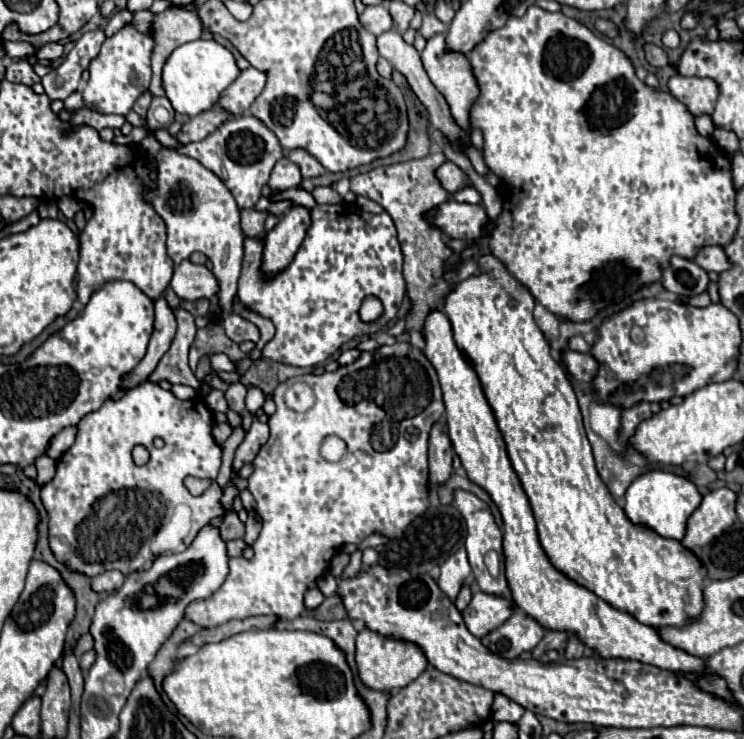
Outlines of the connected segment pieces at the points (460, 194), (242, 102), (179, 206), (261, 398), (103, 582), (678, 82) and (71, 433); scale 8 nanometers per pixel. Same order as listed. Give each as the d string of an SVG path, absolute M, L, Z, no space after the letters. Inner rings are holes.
M465 187L465 189L457 191L457 193L453 195L453 199L455 199L455 201L461 201L461 203L481 203L481 195L479 195L479 191L473 189L473 187Z
M255 67L241 71L239 77L231 83L231 87L227 87L223 95L219 95L219 103L215 103L215 109L223 109L231 115L245 113L251 107L251 103L261 95L265 81L267 75L257 71Z
M163 147L157 153L157 161L159 161L157 185L153 189L145 187L143 197L147 203L151 203L151 207L155 207L155 213L165 223L167 255L173 259L175 265L187 259L193 251L201 251L211 259L213 263L211 271L219 283L219 295L217 295L219 301L217 305L211 307L207 319L211 325L217 325L233 309L237 279L241 273L243 231L239 223L239 207L229 189L223 185L223 181L213 171L203 167L197 159L191 159L189 155L181 155L177 151Z
M249 385L247 387L247 399L245 401L247 401L247 411L251 411L253 419L255 419L255 413L253 411L261 409L263 403L265 403L265 399L267 399L267 395L259 387L255 387L255 385Z
M105 571L91 579L91 589L97 593L115 593L123 585L125 575L119 571Z
M673 75L669 79L669 93L683 103L693 117L711 115L717 101L717 85L711 79Z
M67 427L67 429L59 431L59 435L55 435L55 439L51 439L51 447L47 449L47 457L59 459L73 445L75 435L77 435L77 427Z

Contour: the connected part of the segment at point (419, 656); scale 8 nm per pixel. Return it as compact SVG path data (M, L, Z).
M363 629L357 633L355 647L357 647L355 649L355 663L359 669L359 677L361 677L363 685L367 685L369 689L375 689L375 691L401 689L407 683L415 681L425 671L425 667L429 665L425 655L413 643L395 641L395 639L383 637L375 631L369 631L369 629Z

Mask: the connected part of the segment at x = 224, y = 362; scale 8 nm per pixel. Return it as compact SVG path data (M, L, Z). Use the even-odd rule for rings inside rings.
M213 355L213 357L211 357L211 367L213 367L215 371L237 371L235 363L231 363L231 361L227 359L227 355Z

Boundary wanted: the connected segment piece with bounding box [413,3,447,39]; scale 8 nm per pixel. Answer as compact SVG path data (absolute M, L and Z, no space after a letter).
M417 3L413 9L423 15L423 23L421 23L419 33L421 33L425 39L429 39L429 37L435 35L435 33L447 33L447 27L435 17L435 13L431 13L431 11L425 9L425 3Z

